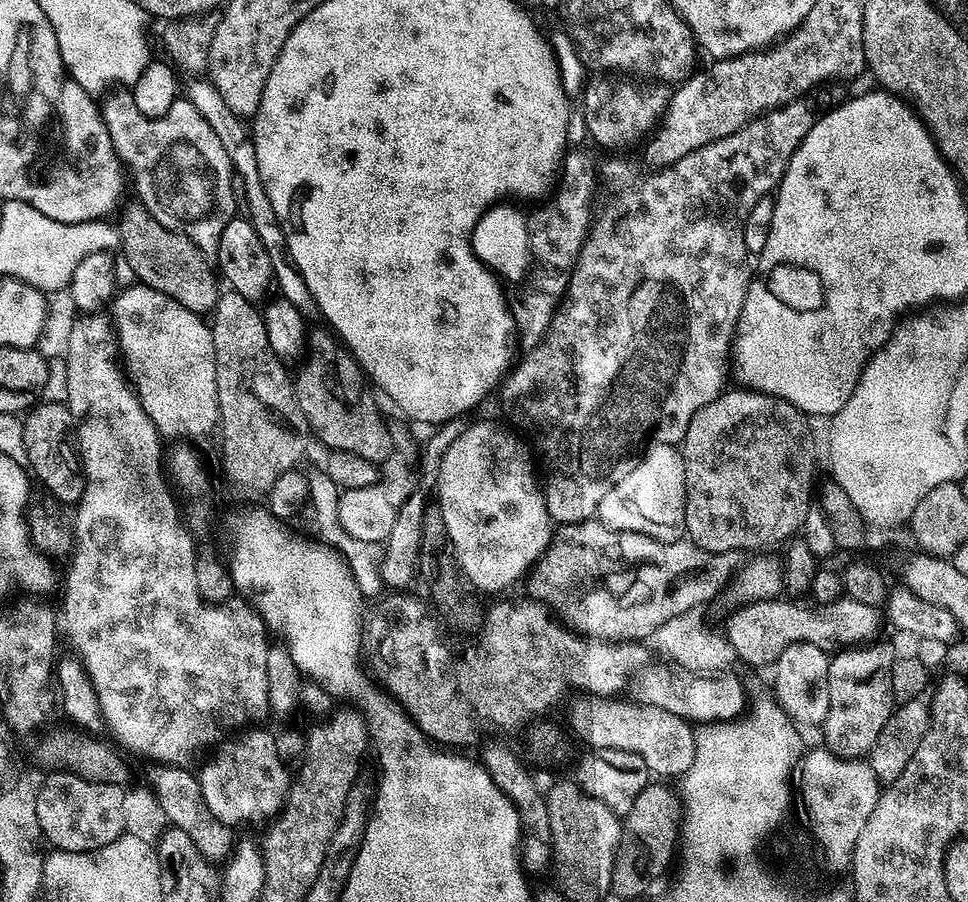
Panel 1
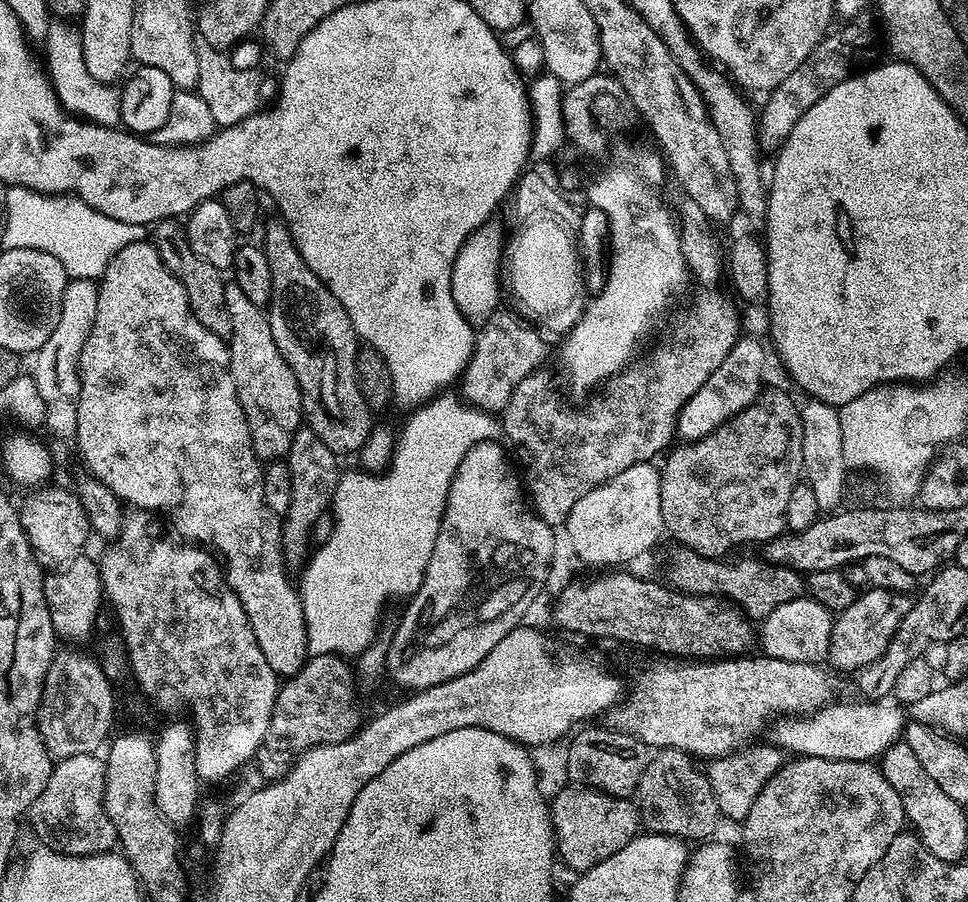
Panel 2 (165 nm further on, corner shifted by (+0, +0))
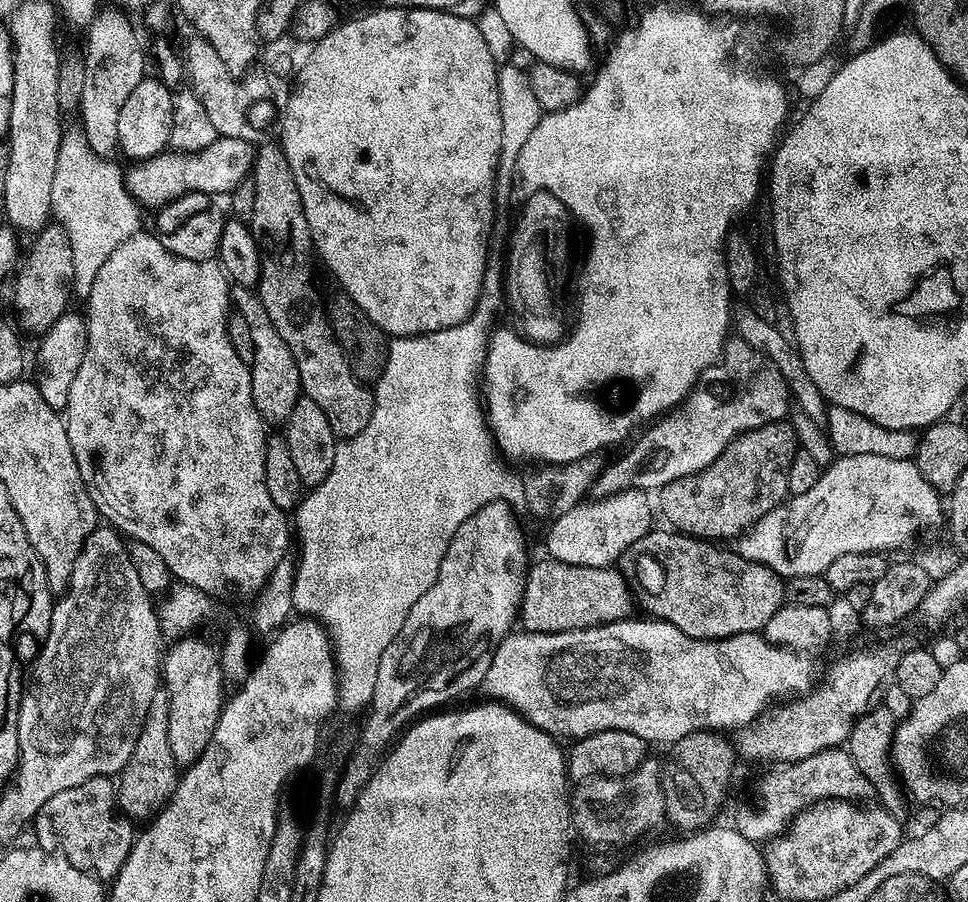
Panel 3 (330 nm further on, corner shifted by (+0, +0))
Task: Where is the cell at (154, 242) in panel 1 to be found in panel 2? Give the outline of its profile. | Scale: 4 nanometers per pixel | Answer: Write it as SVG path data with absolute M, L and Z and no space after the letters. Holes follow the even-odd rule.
M175 219L162 220L155 225L153 234L151 233L151 243L156 245L160 255L164 257L165 264L169 270L180 279L182 286L188 291L188 298L192 301L192 311L196 317L214 334L222 338L228 338L231 334L230 310L227 308L224 289L226 276L219 268L215 268L210 262L203 260L194 250L188 241L187 231L180 228Z

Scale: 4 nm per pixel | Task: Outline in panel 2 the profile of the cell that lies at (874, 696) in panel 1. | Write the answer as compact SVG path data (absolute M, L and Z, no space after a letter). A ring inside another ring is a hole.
M869 587L867 591L861 591L856 600L840 610L832 621L832 638L826 660L833 669L841 673L855 673L864 665L882 658L890 638L914 603L911 595L892 592L889 588Z

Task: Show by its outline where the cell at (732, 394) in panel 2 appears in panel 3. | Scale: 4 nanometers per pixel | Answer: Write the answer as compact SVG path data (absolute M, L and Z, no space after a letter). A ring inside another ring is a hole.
M729 339L720 359L700 375L679 409L645 427L635 437L636 445L625 456L601 467L591 486L591 495L600 499L635 488L659 490L675 479L704 471L737 436L767 424L781 423L787 417L784 415L788 406L787 383L769 357L742 339Z

